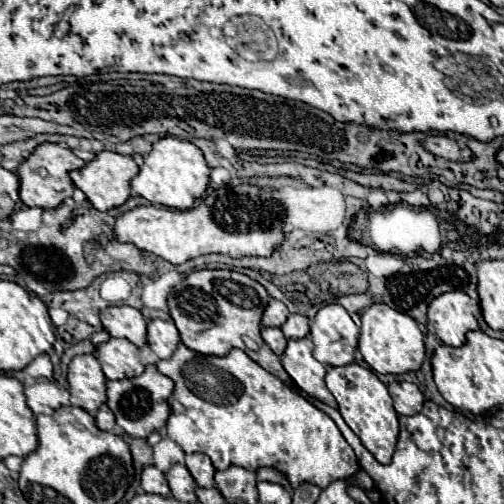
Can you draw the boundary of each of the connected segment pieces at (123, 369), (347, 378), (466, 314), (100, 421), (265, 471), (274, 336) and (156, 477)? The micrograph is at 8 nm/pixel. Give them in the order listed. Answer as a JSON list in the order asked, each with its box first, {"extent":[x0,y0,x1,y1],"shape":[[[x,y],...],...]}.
[{"extent":[95,338,145,380],"shape":[[[111,338],[95,350],[108,380],[133,378],[143,374],[145,366],[139,360],[139,348],[125,338]]]},{"extent":[325,362,399,464],"shape":[[[351,362],[347,366],[331,366],[325,376],[329,392],[335,396],[339,412],[347,426],[359,436],[363,446],[373,454],[373,458],[381,464],[389,464],[399,436],[399,422],[397,412],[393,410],[391,396],[387,392],[387,386],[367,368]]]},{"extent":[427,292,480,346],"shape":[[[447,292],[431,300],[427,326],[443,344],[461,346],[469,330],[479,330],[473,311],[480,311],[477,301],[463,292]]]},{"extent":[95,404,115,432],"shape":[[[103,404],[95,416],[95,424],[99,430],[105,430],[105,432],[111,432],[115,428],[115,416],[111,414],[111,410]]]},{"extent":[257,468,289,488],"shape":[[[259,468],[257,470],[257,480],[267,480],[267,482],[275,482],[275,484],[281,484],[285,488],[289,488],[289,482],[273,468]]]},{"extent":[261,328,287,356],"shape":[[[261,328],[261,336],[263,336],[263,340],[267,342],[267,346],[277,354],[277,356],[281,356],[283,354],[283,350],[285,350],[285,346],[287,346],[287,340],[285,340],[285,336],[283,336],[283,332],[279,330],[279,328]]]},{"extent":[141,466,171,496],"shape":[[[145,466],[143,468],[143,472],[141,472],[141,488],[145,492],[151,492],[151,494],[161,494],[161,496],[169,496],[171,494],[163,472],[157,470],[155,466]]]}]

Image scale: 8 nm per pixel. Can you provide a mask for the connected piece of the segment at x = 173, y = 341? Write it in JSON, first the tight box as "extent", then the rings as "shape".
{"extent":[147,320,179,358],"shape":[[[167,320],[147,322],[147,346],[159,358],[171,358],[177,344],[179,344],[179,332],[173,322],[167,322]]]}

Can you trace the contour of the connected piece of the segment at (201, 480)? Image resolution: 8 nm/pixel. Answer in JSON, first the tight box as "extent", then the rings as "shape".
{"extent":[185,454,215,488],"shape":[[[187,454],[185,456],[185,466],[201,488],[213,488],[215,486],[215,482],[213,482],[215,468],[205,454]]]}

